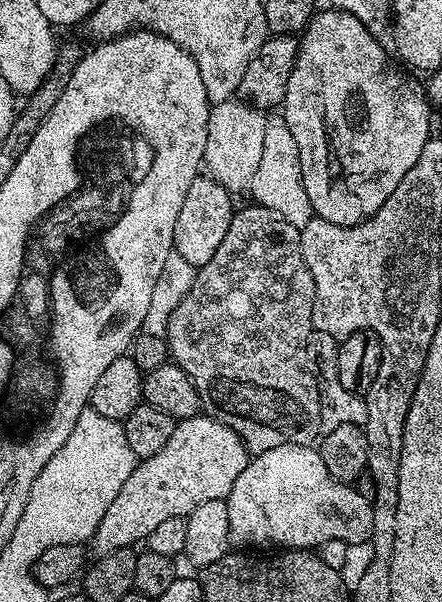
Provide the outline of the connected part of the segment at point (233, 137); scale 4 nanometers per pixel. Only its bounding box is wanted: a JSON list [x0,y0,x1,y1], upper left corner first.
[203,97,269,193]

